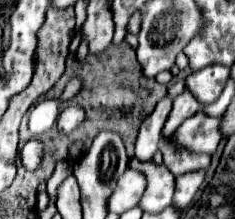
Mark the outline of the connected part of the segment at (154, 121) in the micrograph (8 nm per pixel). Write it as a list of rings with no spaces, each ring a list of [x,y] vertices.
[[[164,97],[156,103],[154,111],[142,121],[142,125],[138,129],[138,139],[136,139],[136,157],[140,161],[152,159],[152,155],[156,153],[158,141],[160,141],[160,131],[162,131],[162,125],[166,123],[170,109],[172,109],[172,99]]]

